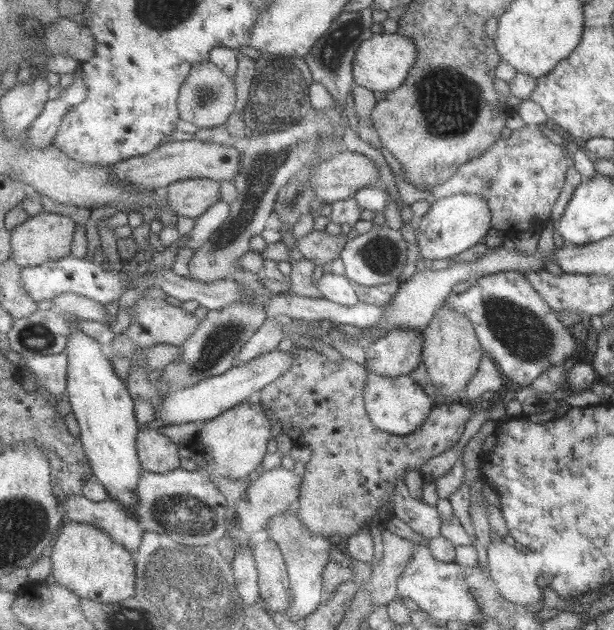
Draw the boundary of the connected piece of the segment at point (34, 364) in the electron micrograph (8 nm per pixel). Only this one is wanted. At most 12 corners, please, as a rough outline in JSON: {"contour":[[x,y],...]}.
{"contour":[[66,352],[23,357],[22,364],[55,399],[67,394]]}

